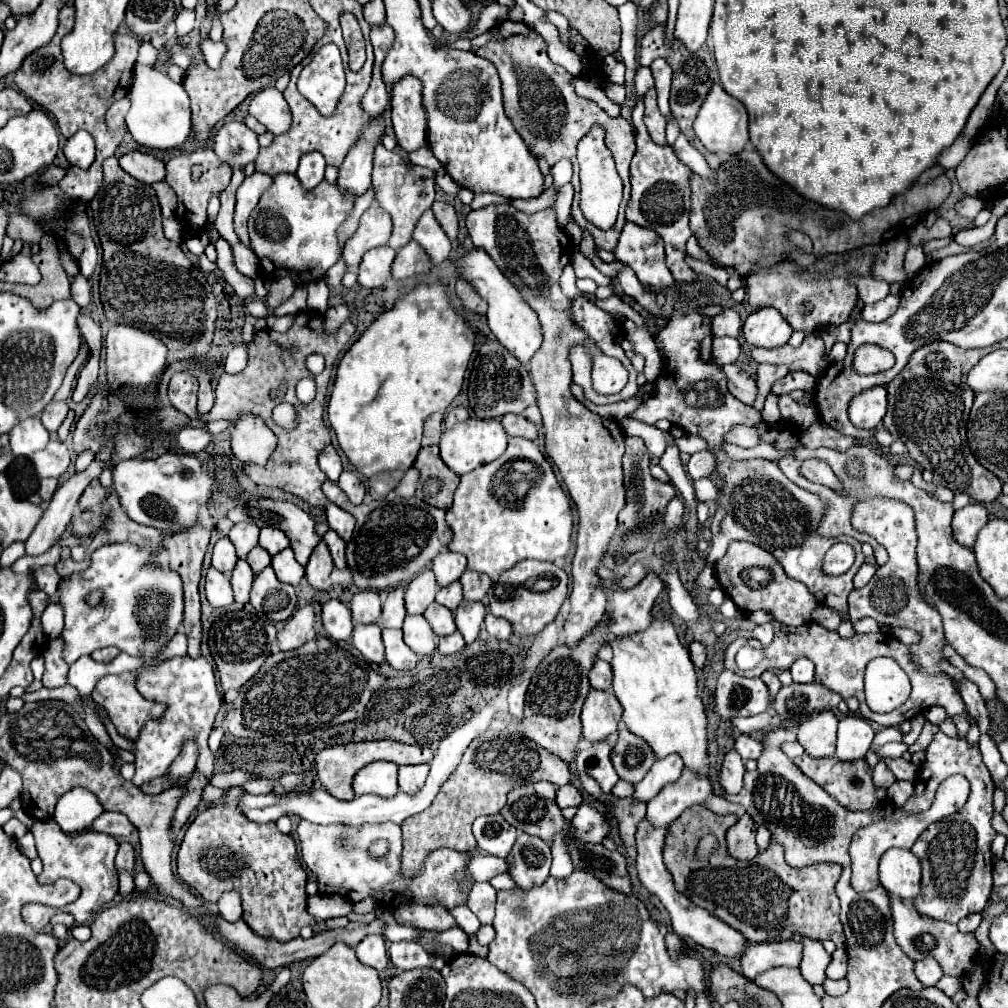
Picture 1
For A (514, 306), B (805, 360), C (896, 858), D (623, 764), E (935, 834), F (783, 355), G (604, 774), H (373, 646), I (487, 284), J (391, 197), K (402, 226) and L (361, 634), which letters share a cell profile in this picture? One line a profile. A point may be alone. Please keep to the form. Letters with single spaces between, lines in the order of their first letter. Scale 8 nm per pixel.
A I
B F
C
D
E
G
H L
J K

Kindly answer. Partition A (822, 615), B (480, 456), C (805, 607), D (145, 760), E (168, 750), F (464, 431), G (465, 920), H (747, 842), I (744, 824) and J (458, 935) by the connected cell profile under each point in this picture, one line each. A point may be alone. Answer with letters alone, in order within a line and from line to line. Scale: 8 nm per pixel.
A
B F
C
D E
G
H I
J

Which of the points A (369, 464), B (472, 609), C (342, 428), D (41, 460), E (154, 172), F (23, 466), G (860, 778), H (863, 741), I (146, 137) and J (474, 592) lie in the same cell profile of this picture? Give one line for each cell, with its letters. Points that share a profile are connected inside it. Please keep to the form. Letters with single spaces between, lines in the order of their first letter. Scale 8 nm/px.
A C
B
D
E
F
G
H
I
J

